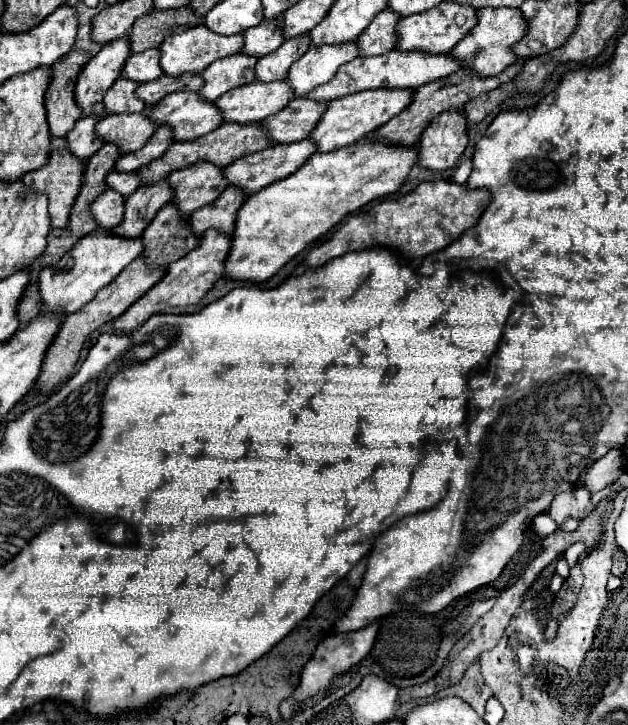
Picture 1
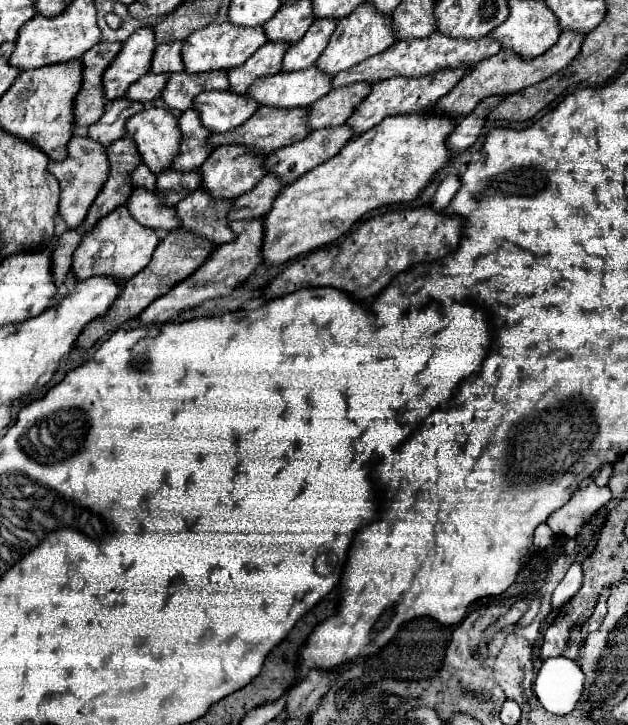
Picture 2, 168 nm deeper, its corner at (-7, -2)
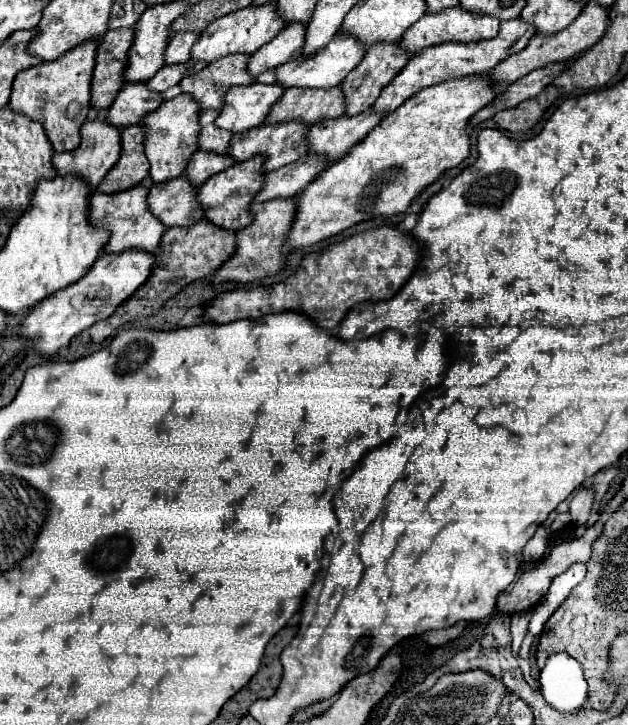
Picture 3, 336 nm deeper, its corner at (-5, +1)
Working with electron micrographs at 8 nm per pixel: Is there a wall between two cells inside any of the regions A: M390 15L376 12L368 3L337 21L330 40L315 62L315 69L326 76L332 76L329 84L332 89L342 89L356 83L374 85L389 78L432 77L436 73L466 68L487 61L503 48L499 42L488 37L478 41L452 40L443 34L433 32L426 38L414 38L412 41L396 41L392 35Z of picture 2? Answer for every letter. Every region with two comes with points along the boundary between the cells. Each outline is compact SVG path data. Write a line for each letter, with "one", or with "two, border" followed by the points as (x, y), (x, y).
A: two, border (395, 40), (383, 51), (371, 55), (349, 69), (341, 70), (332, 76)

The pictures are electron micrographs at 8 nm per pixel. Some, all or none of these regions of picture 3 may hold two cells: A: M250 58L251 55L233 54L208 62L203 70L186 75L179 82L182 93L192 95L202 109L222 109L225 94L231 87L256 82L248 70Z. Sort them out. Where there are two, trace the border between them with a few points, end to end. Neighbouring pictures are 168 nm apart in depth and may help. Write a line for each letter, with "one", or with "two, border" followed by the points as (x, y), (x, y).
A: one

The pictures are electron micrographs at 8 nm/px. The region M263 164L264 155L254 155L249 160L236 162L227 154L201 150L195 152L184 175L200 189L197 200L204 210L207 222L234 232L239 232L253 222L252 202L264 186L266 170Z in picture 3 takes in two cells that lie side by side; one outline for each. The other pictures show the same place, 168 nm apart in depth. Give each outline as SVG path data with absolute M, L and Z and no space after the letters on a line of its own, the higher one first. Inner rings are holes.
M197 151L187 164L184 175L190 183L200 186L213 175L236 165L236 161L227 154L214 153L213 151Z
M254 155L249 160L236 162L236 165L213 175L203 185L198 186L200 190L197 200L204 210L204 218L207 222L234 232L239 232L253 222L252 202L254 202L254 196L258 195L264 186L266 170L263 164L264 155Z

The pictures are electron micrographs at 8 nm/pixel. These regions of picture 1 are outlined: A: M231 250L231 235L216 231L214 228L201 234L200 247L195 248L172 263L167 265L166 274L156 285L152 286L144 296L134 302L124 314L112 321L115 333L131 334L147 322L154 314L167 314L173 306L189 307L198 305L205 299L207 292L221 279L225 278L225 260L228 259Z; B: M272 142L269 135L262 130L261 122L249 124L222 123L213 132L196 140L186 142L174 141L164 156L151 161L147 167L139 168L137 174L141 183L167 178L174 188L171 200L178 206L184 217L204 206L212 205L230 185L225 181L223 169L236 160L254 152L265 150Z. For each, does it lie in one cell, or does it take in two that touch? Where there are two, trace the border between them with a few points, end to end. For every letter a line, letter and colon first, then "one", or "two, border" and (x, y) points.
A: one
B: two, border (222, 169), (210, 160), (198, 160), (172, 171), (166, 177)

